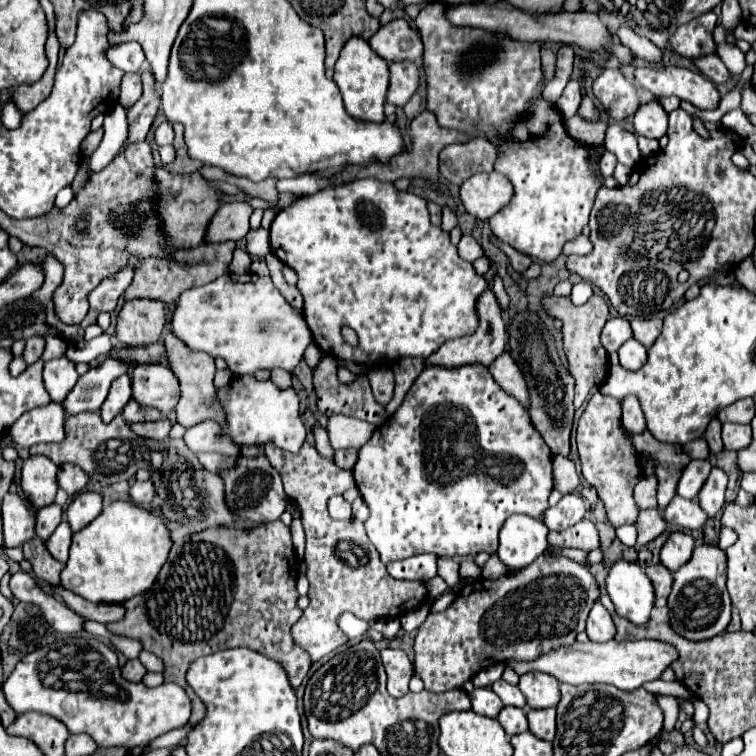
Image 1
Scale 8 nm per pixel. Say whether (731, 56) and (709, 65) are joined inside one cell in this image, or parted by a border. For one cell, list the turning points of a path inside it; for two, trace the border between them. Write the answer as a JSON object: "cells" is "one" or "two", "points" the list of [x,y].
{"cells":"two","points":[[717,55],[722,59],[722,62],[724,62],[726,68],[728,68],[729,73],[731,73]]}

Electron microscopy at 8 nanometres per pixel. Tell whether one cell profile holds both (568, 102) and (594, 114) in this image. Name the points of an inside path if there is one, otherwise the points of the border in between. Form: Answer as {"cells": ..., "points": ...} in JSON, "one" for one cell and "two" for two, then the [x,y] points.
{"cells":"two","points":[[577,115],[582,101],[581,86],[579,82]]}

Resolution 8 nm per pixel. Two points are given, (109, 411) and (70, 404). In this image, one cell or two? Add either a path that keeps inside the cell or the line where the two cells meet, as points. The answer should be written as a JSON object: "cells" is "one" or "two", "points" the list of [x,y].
{"cells":"two","points":[[99,411],[108,397],[113,381],[117,380],[120,376],[130,373]]}

